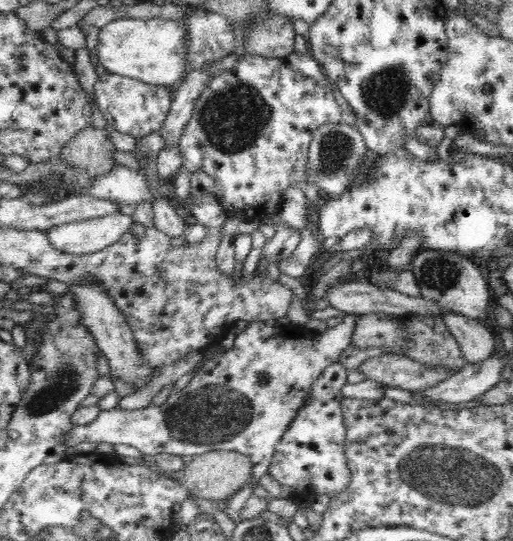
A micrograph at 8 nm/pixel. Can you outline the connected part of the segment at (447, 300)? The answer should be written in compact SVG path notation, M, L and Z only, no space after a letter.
M420 250L414 255L410 269L420 286L420 296L440 303L440 306L454 313L481 321L487 318L490 286L478 267L479 265L460 254L442 250Z

